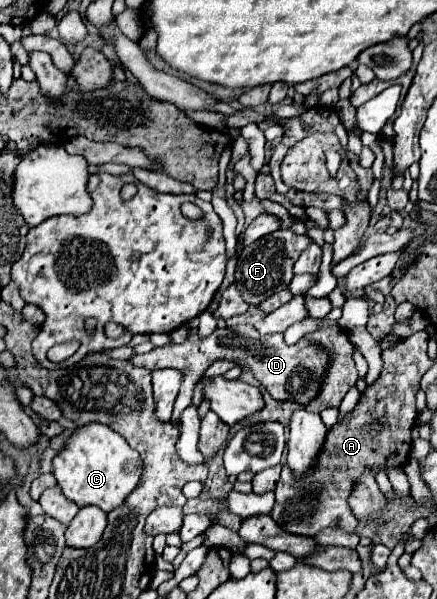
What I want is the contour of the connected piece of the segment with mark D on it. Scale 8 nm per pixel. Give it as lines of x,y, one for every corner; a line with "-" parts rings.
241,324
235,328
215,328
215,332
199,340
197,334
189,336
183,344
169,344
163,348
153,348
147,354
135,354
129,358
133,366
143,366
149,370
155,368
177,368
183,372
183,380
176,398
171,420
180,421
182,412
192,404
195,384
204,375
208,367
218,359
235,360
241,366
247,366
253,376
261,382
261,386
275,398
275,400
293,400
297,404
307,404
311,398
317,396
321,378
325,372
325,350
313,346
307,340
299,340
293,346
283,342
283,334
257,334
253,326

